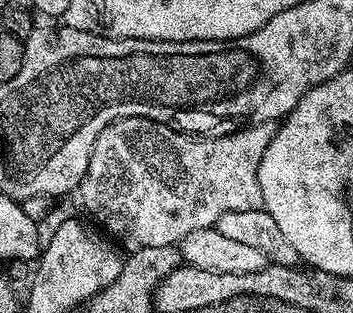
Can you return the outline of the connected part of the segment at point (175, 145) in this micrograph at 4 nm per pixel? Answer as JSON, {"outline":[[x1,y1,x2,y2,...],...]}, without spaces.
{"outline":[[121,117,119,121,113,121,108,127,104,127,104,131,100,131,100,135,92,147,92,155,88,159,88,171,84,175,80,186,83,207,103,225,101,228,107,234,109,234,108,232,111,233,109,236,115,242,122,241,123,246,121,245,121,248,126,251,143,249,144,247,174,245,175,243,181,242,182,238,186,237,192,231,217,226,220,215,224,215,228,211,252,211,253,209,263,208,262,192,260,191,260,183,258,182,258,168,260,167,260,159,264,155,268,143,274,137,275,126,270,123,264,125,250,123,245,127,235,129,238,129,235,133,226,133,223,137,210,137,211,135,191,135,169,125,164,125,161,121,149,117]]}

